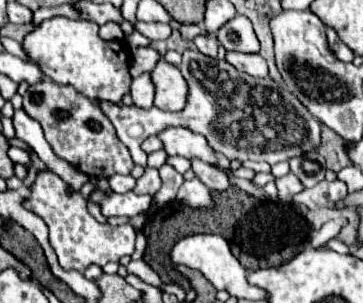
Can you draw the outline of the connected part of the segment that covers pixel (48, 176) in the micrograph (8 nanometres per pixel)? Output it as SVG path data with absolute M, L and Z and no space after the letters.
M50 169L38 171L36 181L30 185L30 193L22 203L28 211L36 213L50 231L50 245L58 255L58 263L66 271L86 271L90 265L104 267L108 261L118 263L120 257L132 255L134 251L134 227L132 225L120 225L114 227L110 223L98 223L88 213L86 197L72 189L66 181L62 181L56 173Z

